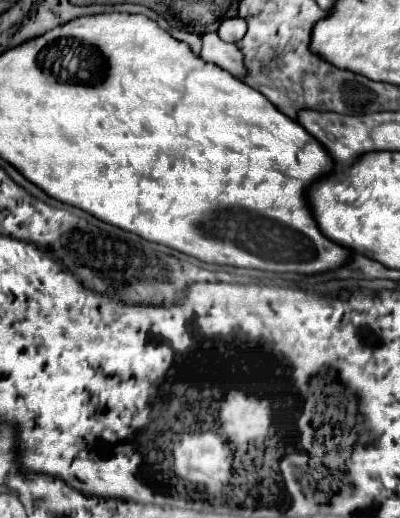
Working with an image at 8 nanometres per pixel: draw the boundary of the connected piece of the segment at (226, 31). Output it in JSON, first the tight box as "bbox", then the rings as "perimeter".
{"bbox":[218,17,246,43],"perimeter":[[[242,17],[234,19],[224,19],[224,23],[218,27],[218,37],[228,43],[236,43],[244,37],[246,33],[246,21]]]}

